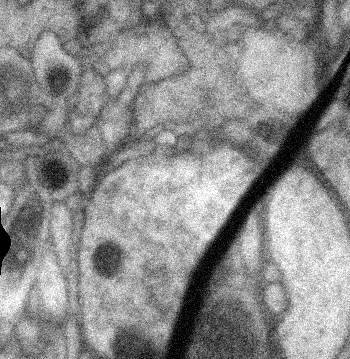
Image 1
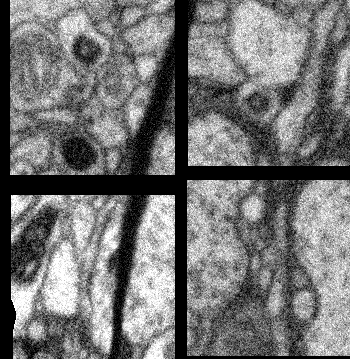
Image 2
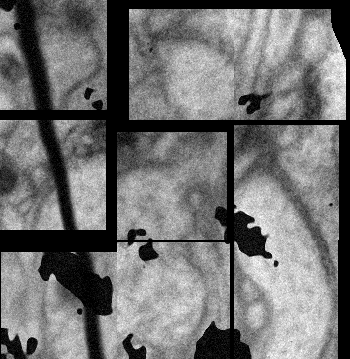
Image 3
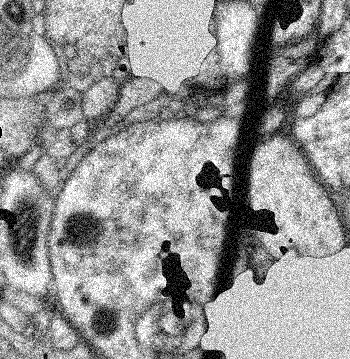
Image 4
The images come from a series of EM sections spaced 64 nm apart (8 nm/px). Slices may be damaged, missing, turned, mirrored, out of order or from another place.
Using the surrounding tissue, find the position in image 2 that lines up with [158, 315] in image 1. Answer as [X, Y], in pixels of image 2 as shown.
[136, 307]

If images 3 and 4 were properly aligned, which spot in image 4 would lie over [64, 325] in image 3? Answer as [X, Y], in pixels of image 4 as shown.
[67, 260]

